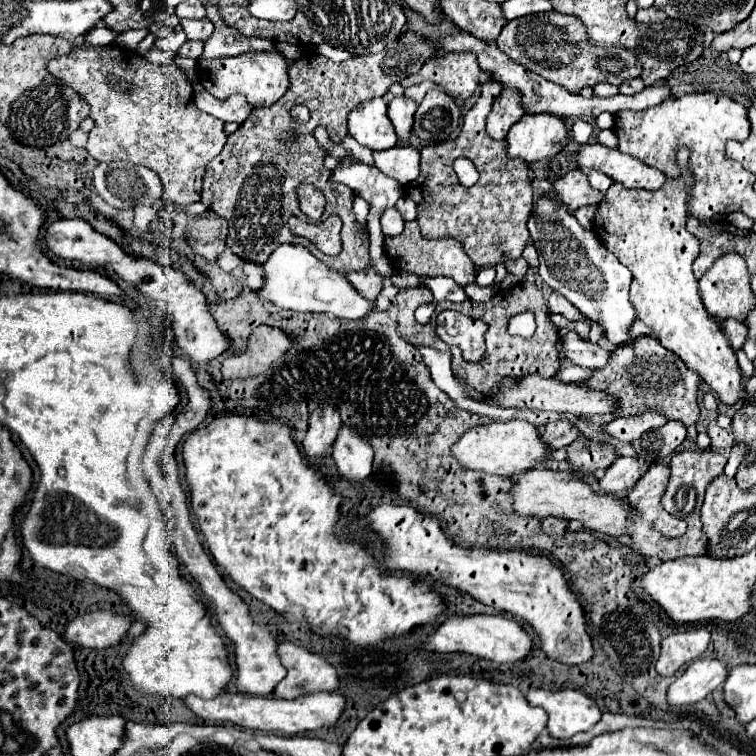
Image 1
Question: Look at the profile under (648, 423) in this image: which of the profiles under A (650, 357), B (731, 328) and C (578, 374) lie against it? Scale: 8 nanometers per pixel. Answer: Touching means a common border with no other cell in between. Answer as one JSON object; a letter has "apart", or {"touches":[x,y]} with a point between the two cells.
{"A":{"touches":[640,412]},"B":"apart","C":"apart"}

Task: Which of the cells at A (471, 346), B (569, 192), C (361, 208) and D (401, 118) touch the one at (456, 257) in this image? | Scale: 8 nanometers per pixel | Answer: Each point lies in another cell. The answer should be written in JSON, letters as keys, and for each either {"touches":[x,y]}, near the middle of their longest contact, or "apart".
{"A":"apart","B":"apart","C":"apart","D":"apart"}

